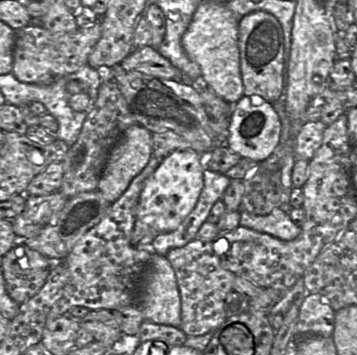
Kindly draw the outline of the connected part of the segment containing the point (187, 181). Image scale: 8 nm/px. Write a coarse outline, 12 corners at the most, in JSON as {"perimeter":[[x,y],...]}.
{"perimeter":[[204,156],[163,158],[140,194],[136,221],[175,230],[204,186]]}

